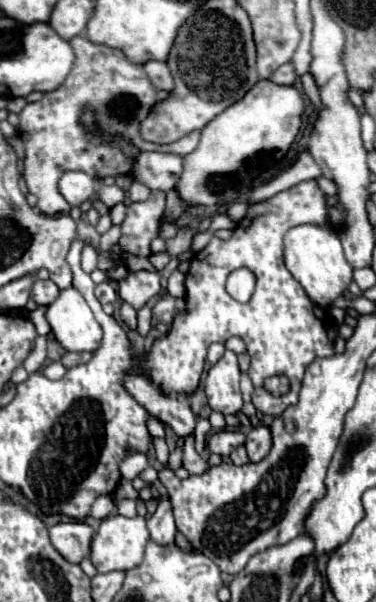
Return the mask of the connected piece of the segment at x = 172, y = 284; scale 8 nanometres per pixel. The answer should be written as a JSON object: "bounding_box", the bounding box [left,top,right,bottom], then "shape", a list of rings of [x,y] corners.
{"bounding_box":[168,270,186,300],"shape":[[[174,270],[172,276],[168,278],[168,292],[172,298],[180,298],[184,300],[186,298],[186,286],[184,286],[184,274],[180,270]]]}

